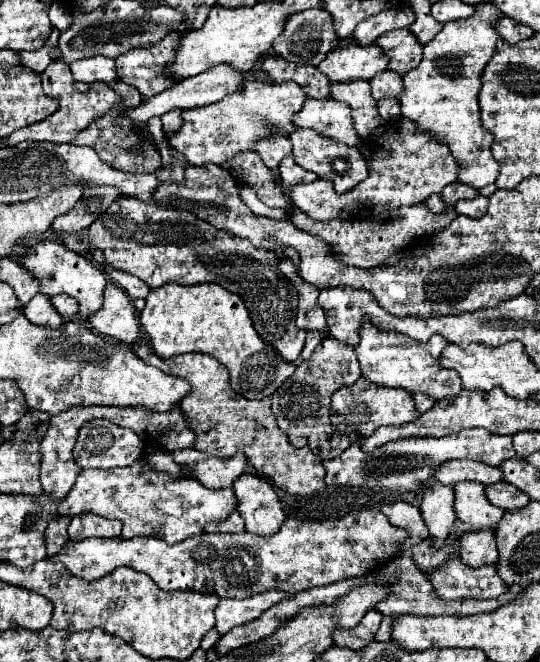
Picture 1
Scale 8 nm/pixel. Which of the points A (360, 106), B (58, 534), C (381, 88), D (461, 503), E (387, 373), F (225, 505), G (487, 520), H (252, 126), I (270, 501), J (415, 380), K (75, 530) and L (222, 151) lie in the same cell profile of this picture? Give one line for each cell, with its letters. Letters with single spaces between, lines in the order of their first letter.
A
B
C
D G
E J
F
H L
I
K

